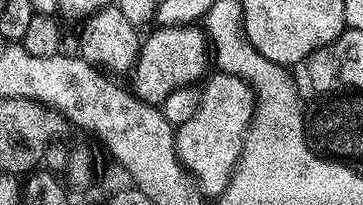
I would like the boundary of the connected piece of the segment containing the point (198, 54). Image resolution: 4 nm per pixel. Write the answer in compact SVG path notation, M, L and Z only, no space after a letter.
M197 24L158 25L156 29L150 29L149 38L147 34L141 43L141 52L137 55L137 65L131 71L131 77L133 77L131 89L144 102L150 102L151 105L160 107L161 102L167 100L167 96L171 96L171 92L175 92L175 88L192 86L200 83L206 77L205 69L211 66L211 42L206 31Z

